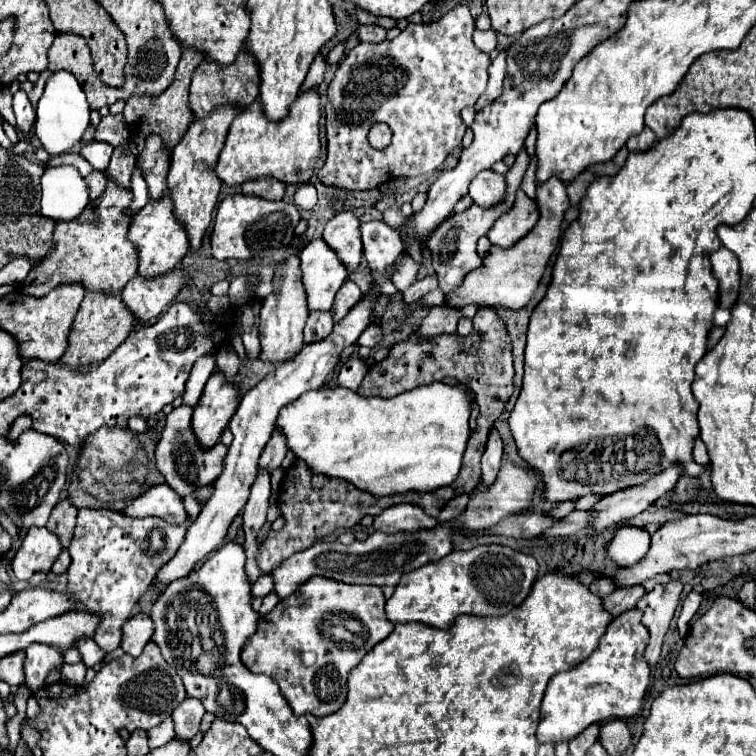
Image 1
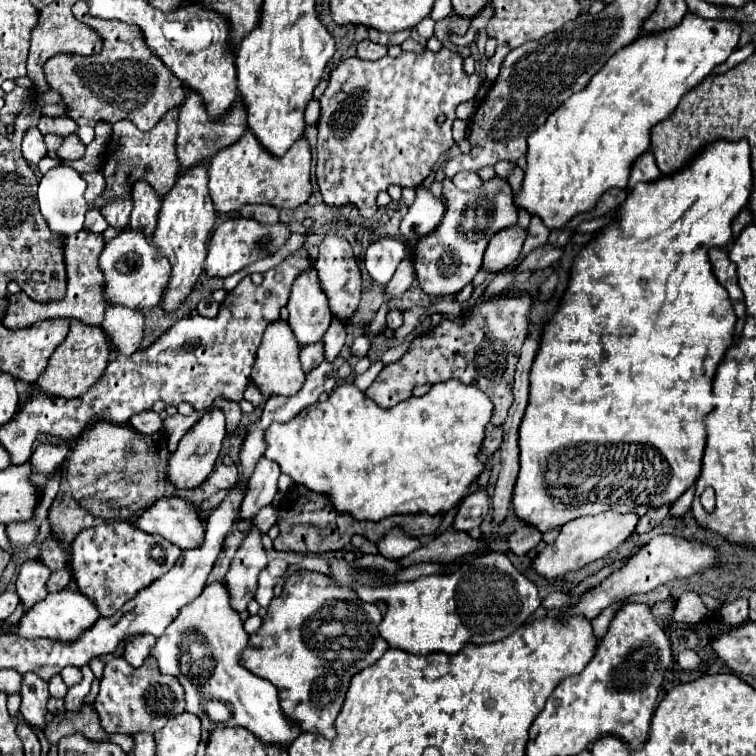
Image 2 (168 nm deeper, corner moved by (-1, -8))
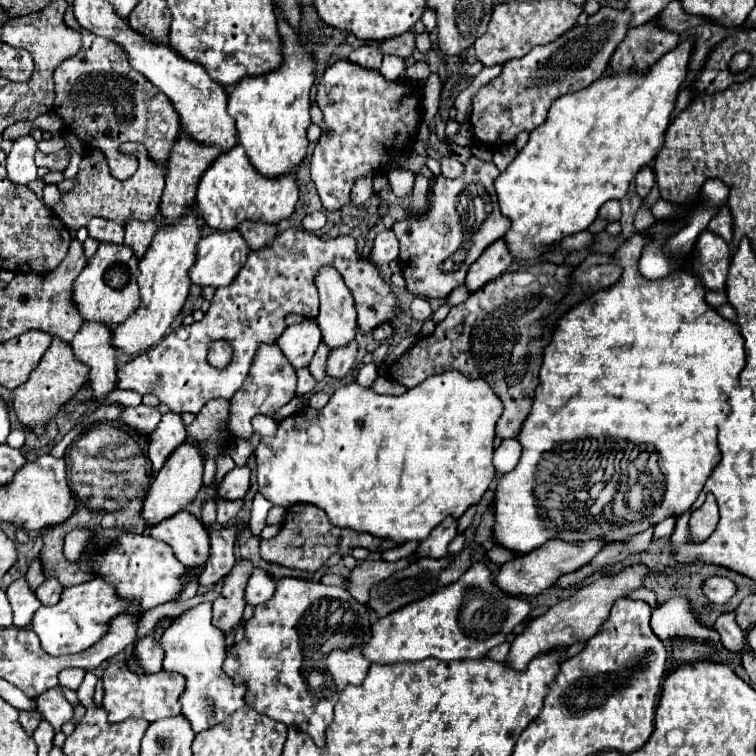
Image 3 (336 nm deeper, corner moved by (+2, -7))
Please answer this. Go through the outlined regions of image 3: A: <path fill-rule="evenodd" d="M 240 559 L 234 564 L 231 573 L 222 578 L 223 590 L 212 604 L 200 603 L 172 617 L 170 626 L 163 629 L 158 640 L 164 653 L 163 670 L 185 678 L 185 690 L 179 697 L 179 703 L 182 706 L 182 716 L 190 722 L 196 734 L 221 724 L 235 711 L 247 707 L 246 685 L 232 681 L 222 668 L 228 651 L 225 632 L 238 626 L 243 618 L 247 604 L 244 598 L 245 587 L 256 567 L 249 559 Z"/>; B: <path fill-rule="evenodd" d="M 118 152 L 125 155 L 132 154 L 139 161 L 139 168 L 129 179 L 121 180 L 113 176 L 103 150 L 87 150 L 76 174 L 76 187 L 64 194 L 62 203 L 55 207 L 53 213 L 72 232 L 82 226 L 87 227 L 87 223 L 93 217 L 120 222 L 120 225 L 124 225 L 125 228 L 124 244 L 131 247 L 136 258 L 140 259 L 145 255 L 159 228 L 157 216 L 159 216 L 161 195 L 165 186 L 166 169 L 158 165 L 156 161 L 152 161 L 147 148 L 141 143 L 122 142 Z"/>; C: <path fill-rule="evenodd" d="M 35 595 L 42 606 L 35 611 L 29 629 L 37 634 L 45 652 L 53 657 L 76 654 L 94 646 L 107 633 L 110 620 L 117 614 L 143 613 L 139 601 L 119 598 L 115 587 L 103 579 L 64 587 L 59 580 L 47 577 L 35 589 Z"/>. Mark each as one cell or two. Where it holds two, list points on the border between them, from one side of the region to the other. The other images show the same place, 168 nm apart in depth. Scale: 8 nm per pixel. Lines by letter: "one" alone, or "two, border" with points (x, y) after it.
A: two, border (212, 604), (212, 622), (225, 631)
B: two, border (156, 218), (154, 217), (150, 220), (130, 220), (124, 225)
C: two, border (63, 586), (59, 599), (54, 604), (42, 605)

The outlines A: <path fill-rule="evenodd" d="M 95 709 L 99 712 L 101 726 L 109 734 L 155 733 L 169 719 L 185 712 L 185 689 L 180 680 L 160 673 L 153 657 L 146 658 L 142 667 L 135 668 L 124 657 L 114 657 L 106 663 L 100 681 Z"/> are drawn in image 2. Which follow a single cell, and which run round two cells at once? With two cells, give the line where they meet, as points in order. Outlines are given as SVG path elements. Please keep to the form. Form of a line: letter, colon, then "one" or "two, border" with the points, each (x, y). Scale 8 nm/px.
A: one

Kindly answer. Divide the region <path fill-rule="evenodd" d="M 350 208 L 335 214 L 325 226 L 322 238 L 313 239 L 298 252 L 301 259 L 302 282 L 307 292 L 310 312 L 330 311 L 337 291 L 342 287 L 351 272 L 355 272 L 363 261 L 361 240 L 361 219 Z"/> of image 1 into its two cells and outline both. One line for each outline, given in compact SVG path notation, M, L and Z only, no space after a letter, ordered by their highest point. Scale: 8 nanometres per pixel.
M350 208L335 214L325 226L322 239L340 255L348 272L355 272L363 261L361 219Z
M322 238L307 242L298 257L310 312L330 311L337 291L348 281L347 265Z

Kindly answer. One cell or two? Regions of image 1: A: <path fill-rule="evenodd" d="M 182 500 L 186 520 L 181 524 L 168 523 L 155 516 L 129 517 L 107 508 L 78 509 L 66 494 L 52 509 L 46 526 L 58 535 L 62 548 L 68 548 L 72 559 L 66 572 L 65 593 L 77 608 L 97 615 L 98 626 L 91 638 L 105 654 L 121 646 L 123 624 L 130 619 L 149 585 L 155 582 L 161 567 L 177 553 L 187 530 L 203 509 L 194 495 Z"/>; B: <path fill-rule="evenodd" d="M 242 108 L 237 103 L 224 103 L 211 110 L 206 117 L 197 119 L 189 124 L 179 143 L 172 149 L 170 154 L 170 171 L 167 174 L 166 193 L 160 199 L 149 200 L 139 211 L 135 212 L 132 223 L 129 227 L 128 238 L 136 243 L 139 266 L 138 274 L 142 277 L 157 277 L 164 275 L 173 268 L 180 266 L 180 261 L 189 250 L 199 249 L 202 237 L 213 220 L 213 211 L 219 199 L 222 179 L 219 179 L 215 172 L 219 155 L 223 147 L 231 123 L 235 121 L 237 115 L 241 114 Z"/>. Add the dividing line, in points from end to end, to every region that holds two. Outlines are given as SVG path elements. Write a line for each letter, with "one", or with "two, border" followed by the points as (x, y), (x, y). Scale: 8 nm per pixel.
A: two, border (78, 509), (73, 528), (68, 547)
B: two, border (169, 189), (174, 206), (174, 214), (185, 229), (190, 249)

